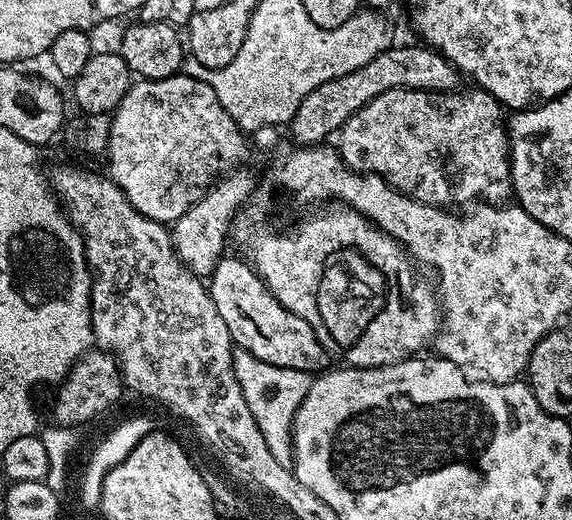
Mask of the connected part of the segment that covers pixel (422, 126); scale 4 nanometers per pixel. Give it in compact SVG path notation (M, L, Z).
M393 87L381 92L337 131L339 155L350 170L381 176L393 189L427 206L506 203L513 191L511 143L503 127L505 110L491 94L470 89L436 93Z

